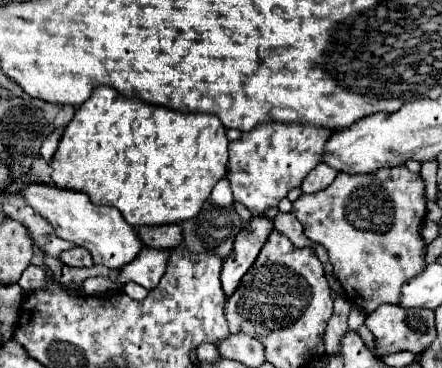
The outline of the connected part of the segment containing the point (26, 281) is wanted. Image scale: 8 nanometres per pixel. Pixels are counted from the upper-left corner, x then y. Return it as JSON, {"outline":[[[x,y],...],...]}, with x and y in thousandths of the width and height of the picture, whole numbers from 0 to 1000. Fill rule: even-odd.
{"outline":[[[66,723],[48,755],[43,755],[43,777],[52,783],[57,799],[66,793],[79,793],[79,788],[93,788],[93,783],[106,783],[111,777],[111,761],[102,750],[102,739],[88,728],[88,723]]]}

